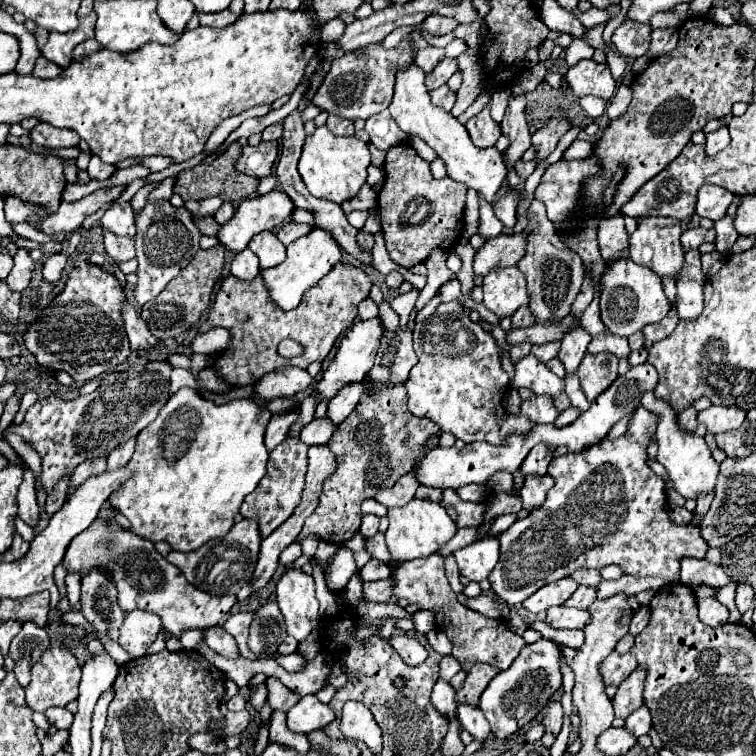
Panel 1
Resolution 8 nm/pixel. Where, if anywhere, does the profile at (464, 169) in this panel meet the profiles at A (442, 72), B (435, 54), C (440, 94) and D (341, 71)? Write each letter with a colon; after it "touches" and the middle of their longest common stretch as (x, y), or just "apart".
A: touches (424, 82)
B: touches (419, 66)
C: touches (436, 106)
D: touches (394, 81)

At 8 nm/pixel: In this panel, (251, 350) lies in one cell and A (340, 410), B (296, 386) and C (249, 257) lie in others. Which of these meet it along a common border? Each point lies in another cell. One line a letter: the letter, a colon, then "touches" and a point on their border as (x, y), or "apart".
A: apart
B: touches (277, 368)
C: touches (243, 279)

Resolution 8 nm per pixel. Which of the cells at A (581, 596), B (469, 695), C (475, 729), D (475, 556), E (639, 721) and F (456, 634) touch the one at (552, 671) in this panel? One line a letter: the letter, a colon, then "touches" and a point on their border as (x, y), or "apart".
A: apart
B: touches (485, 688)
C: touches (485, 719)
D: apart
E: apart
F: touches (514, 659)

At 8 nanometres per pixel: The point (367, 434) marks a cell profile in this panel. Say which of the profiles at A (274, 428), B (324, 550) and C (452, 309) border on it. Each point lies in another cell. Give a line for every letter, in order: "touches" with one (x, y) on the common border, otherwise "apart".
A: apart
B: touches (330, 543)
C: touches (418, 415)

